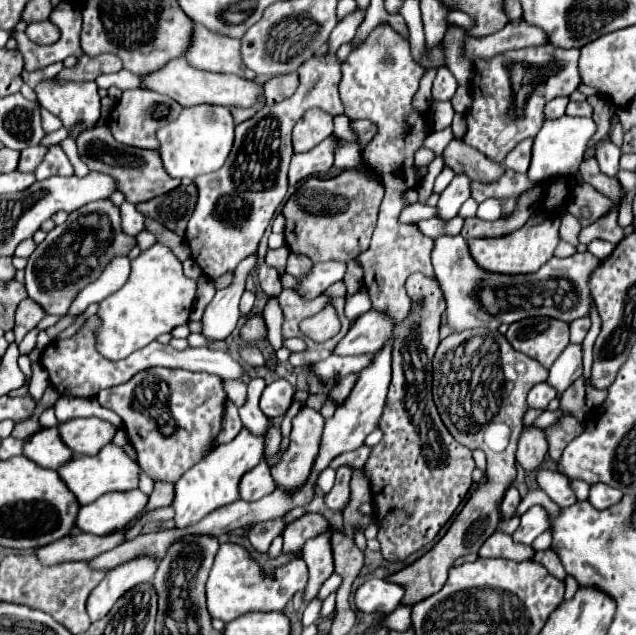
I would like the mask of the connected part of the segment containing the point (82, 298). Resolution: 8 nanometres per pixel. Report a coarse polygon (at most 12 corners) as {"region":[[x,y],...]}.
{"region":[[114,257],[72,301],[68,315],[112,295],[130,275],[130,259]]}

